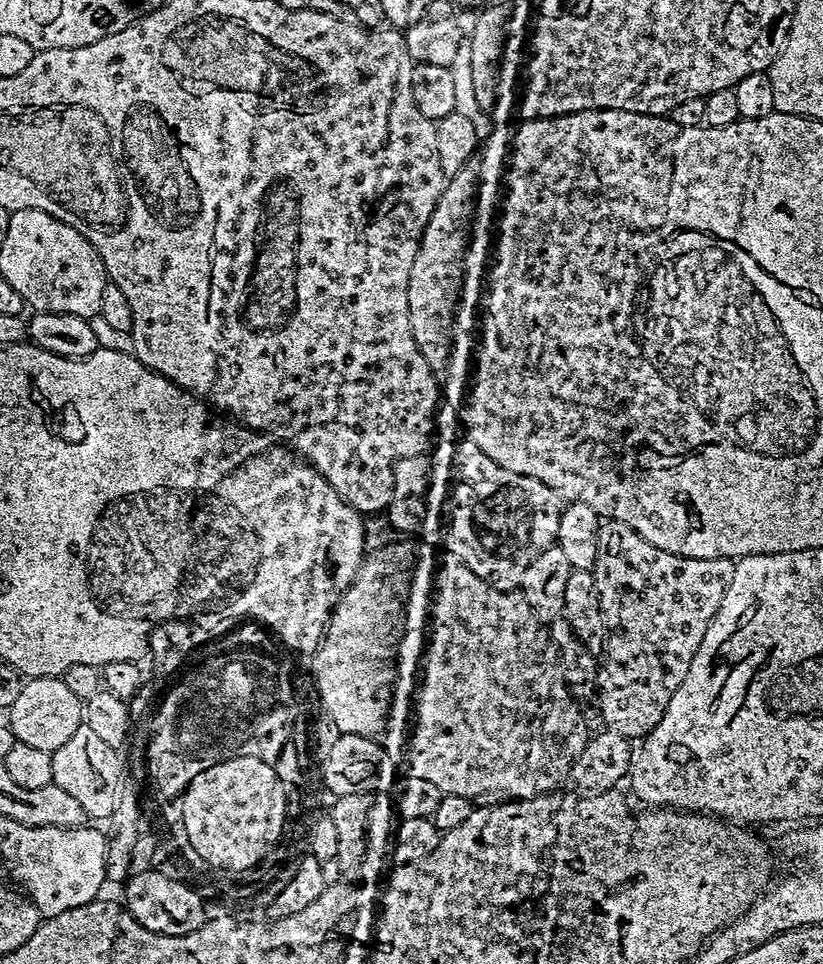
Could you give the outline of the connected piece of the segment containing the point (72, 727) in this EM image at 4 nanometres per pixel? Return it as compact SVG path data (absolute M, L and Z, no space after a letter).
M37 676L24 683L18 698L9 706L8 713L10 713L8 725L15 734L17 742L54 753L82 726L84 704L76 697L74 690L66 686L63 678Z

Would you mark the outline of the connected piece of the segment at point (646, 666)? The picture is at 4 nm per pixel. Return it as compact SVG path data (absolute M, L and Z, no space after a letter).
M611 518L605 519L596 535L598 554L594 575L600 609L608 626L606 653L597 670L595 703L600 703L600 716L611 731L629 738L643 738L662 722L674 690L682 686L694 654L706 638L706 630L722 606L722 598L734 578L736 560L726 558L686 558L658 550L642 538L628 524Z

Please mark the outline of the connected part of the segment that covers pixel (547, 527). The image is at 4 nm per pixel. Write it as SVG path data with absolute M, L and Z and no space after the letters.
M461 438L437 443L423 456L402 458L397 462L394 470L394 494L386 509L386 517L389 520L387 523L397 533L411 534L440 550L445 548L443 551L447 555L461 560L492 588L500 592L514 592L519 589L522 574L526 574L526 566L530 566L534 558L542 554L542 550L556 544L563 512L562 498L550 490L550 486L498 466L498 462L482 454L477 444Z

